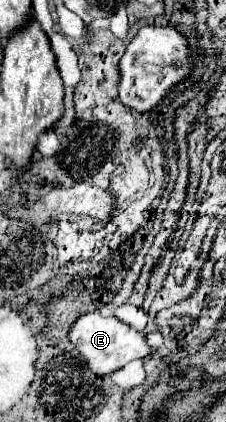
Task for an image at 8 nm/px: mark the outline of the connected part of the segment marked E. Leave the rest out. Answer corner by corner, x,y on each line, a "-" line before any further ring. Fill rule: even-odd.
89,312
89,314
81,316
73,324
69,340
83,354
85,360
97,362
97,368
93,368
93,370
101,370
101,374
111,374
115,370
123,368
131,360
143,360
143,358
151,356
151,346
147,344
143,332
133,330
131,326
117,320
115,316
101,316
99,312

